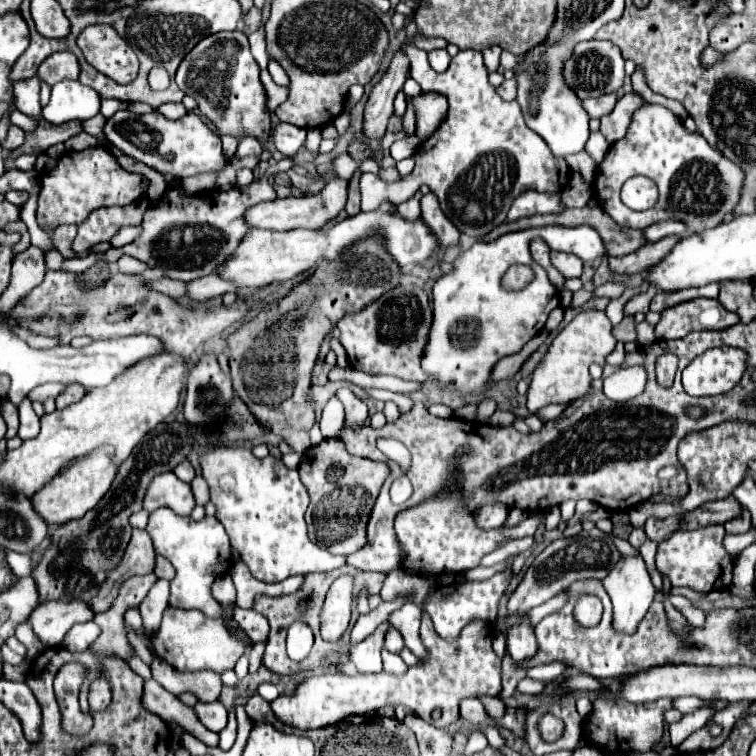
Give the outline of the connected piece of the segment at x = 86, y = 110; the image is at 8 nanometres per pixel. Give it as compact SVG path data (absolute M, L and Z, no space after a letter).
M62 80L52 86L52 98L46 108L42 108L42 118L52 124L62 124L68 120L88 120L100 112L100 94L78 80Z

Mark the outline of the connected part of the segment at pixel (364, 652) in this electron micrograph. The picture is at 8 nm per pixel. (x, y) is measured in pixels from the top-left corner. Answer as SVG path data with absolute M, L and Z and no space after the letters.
M382 622L370 636L350 648L350 660L358 672L382 672L380 650L384 646L384 636L390 628L390 622Z

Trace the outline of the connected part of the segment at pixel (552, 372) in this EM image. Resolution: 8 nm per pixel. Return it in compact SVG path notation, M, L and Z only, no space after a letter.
M586 310L574 316L574 320L564 326L558 336L548 346L546 354L542 356L540 364L532 374L532 382L528 388L528 410L536 412L542 406L558 404L558 402L572 402L590 390L590 364L604 364L606 356L614 350L616 338L612 336L612 324L606 312Z

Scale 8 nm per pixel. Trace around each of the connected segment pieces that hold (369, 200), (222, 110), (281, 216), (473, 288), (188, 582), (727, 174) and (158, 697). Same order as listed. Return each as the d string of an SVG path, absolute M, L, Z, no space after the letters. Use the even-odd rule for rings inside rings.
M404 42L402 48L410 60L410 76L422 86L422 92L434 90L434 92L444 94L450 100L450 110L448 110L446 120L436 130L436 134L432 134L428 140L424 140L420 144L420 148L416 150L416 154L414 154L416 166L410 176L398 180L396 184L388 184L376 174L362 174L362 180L360 180L362 210L380 208L386 200L394 202L398 206L398 204L406 202L418 190L420 184L428 184L430 190L436 194L438 204L440 204L442 212L446 214L446 218L450 218L450 222L454 222L454 226L462 234L478 238L506 222L506 214L508 214L514 198L518 198L518 194L522 194L526 190L558 194L566 188L571 171L565 159L555 157L546 142L534 130L530 130L526 126L516 100L504 102L496 94L494 86L490 86L490 82L488 82L488 70L482 64L482 52L476 52L476 50L462 52L460 50L452 58L450 68L446 72L438 74L430 68L424 50L420 50L408 42Z
M234 30L218 32L200 40L178 66L174 80L188 96L194 96L202 116L206 116L220 134L228 134L238 140L252 136L260 140L260 144L266 144L272 134L272 122L266 106L266 90L258 74L260 68L250 54L246 34L242 30Z
M332 178L328 182L328 186L316 194L316 196L298 196L298 198L276 198L270 202L260 202L250 206L250 210L246 210L244 218L246 224L250 228L262 228L262 230L278 230L278 232L286 232L286 230L296 230L296 228L322 228L326 226L330 220L334 220L346 204L346 186L348 182L340 180L340 178Z
M542 226L542 228L528 228L528 230L518 230L518 232L508 232L500 238L496 238L494 242L474 242L472 248L468 248L466 252L462 252L456 260L454 260L454 268L448 274L442 274L432 290L432 326L428 332L428 346L424 350L422 356L422 368L426 370L426 374L434 380L436 386L440 386L442 390L448 392L456 392L458 396L478 396L484 394L488 384L492 382L490 374L494 364L508 354L516 354L528 340L532 340L546 324L548 314L560 306L560 294L558 290L550 284L546 270L536 264L530 256L530 242L534 238L544 238L550 249L572 253L580 260L588 262L588 260L600 260L600 258L608 258L606 254L606 246L600 238L600 234L590 228L590 226L576 226L576 228L562 228L562 226ZM512 264L526 264L534 270L534 280L518 290L518 292L506 292L500 286L500 278L504 276L504 272L512 266Z
M158 508L150 514L146 532L150 534L156 554L164 556L174 568L176 578L170 582L170 606L178 608L198 608L206 612L208 616L220 614L220 604L212 598L210 586L222 572L228 572L232 568L232 556L230 556L230 542L224 526L218 522L218 518L206 516L200 522L194 522L192 518L176 516L170 508Z
M648 104L634 114L628 134L614 142L598 166L592 182L592 192L598 204L612 216L620 226L646 228L662 220L682 220L690 226L690 232L698 234L706 228L714 228L730 218L734 206L740 200L740 186L744 172L714 150L700 134L684 130L682 122L664 106ZM630 176L648 176L658 184L660 198L654 208L634 212L620 200L620 188Z
M154 680L146 682L142 702L144 702L146 710L150 710L152 714L158 714L164 720L178 722L184 730L190 730L190 734L194 734L194 738L198 738L206 746L218 746L218 734L208 730L206 726L202 726L194 708L180 702L174 694L170 694L162 686L158 686L158 682L154 682Z

